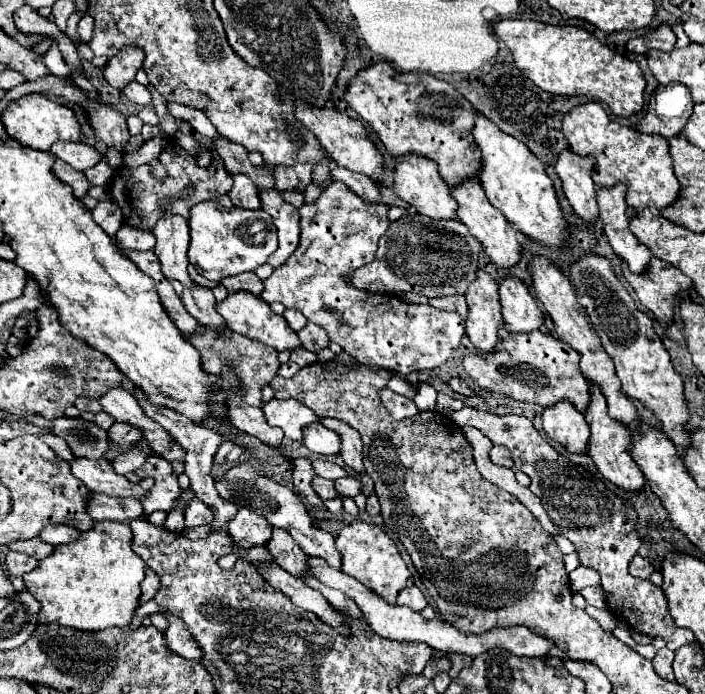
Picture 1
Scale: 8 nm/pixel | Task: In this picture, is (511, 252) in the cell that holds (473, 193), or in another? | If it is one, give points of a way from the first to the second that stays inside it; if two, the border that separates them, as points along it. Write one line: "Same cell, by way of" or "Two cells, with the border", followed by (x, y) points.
Same cell, by way of (489, 232)

